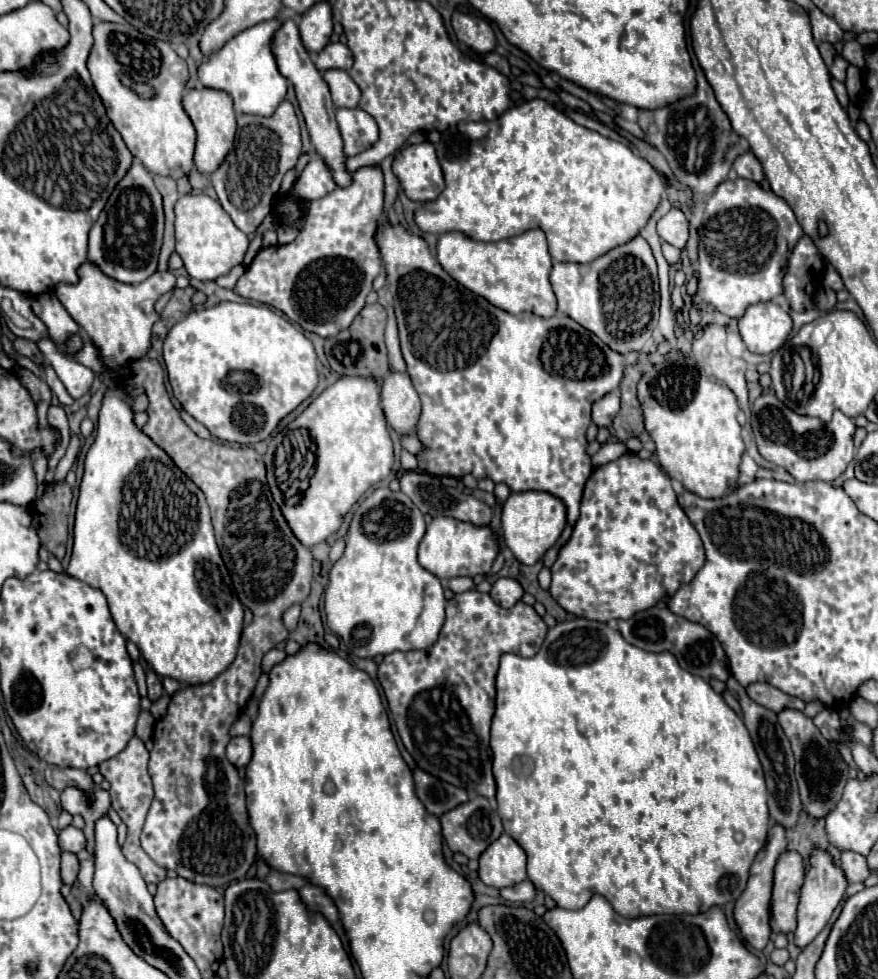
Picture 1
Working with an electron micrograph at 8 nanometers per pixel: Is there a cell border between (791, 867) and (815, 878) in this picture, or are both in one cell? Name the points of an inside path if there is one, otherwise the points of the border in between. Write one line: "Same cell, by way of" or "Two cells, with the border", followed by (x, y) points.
Two cells, with the border (792, 935), (794, 931), (797, 929), (797, 908), (799, 903), (800, 889), (803, 885), (804, 875), (806, 874), (807, 868)

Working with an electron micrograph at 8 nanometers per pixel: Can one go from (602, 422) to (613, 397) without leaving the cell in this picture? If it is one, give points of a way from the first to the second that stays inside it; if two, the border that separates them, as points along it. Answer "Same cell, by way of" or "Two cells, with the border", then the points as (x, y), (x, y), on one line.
Same cell, by way of (602, 421)

